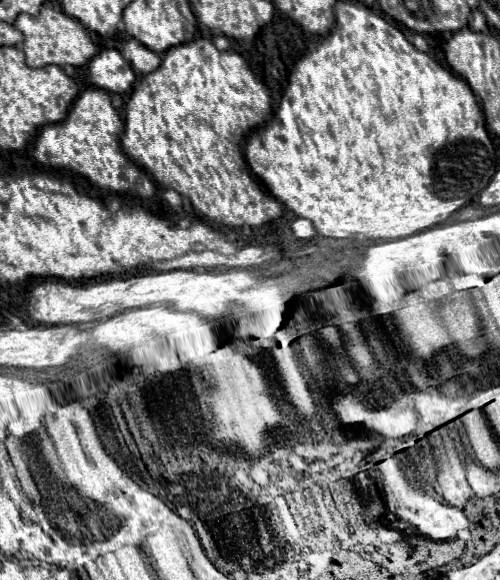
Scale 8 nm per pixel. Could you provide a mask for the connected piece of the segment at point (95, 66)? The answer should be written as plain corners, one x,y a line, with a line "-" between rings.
114,48
102,50
100,54
96,54
88,64
88,72
94,86
114,94
130,92
136,80
130,64

